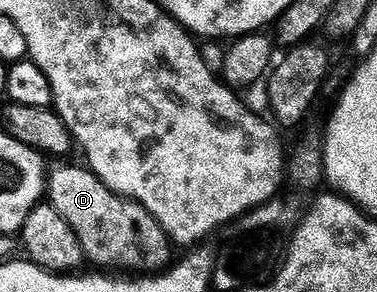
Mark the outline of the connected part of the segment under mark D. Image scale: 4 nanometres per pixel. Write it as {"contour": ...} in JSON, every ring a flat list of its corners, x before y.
{"contour":[[66,165,48,175,48,201,75,232,85,256,98,267,119,265,119,270,134,271,134,261,146,257,149,263,158,253,172,253,172,242,152,214,134,200,110,190,89,168]]}

